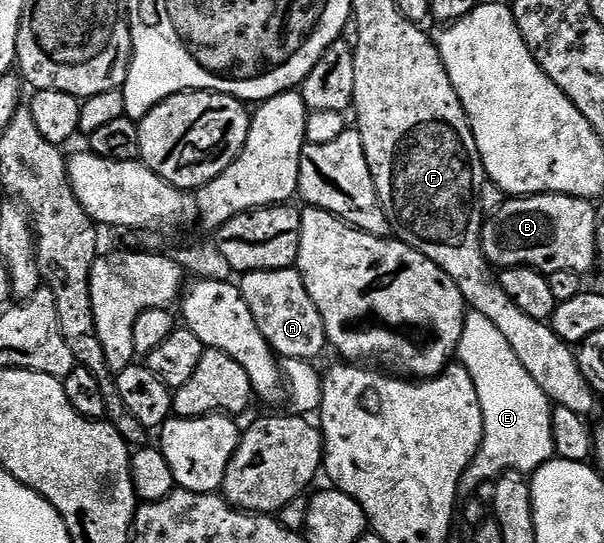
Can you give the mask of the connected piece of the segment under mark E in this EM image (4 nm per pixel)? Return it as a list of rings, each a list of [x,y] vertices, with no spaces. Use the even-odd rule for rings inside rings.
[[[468,311],[463,319],[457,360],[469,378],[473,378],[483,415],[483,441],[471,465],[463,471],[462,491],[475,494],[484,482],[498,481],[508,470],[530,474],[552,459],[555,442],[551,400],[545,390],[529,378],[529,370],[525,370],[517,354],[513,354],[513,346],[509,346],[501,330],[497,330],[485,314]]]

